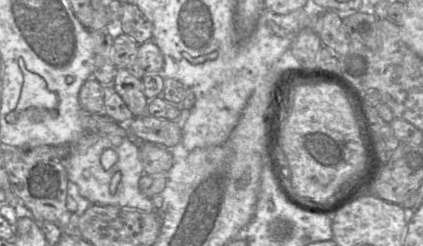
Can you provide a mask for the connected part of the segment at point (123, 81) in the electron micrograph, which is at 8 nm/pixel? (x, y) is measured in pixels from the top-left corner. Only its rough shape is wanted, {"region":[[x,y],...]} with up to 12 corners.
{"region":[[116,69],[113,87],[134,118],[147,114],[141,79]]}

